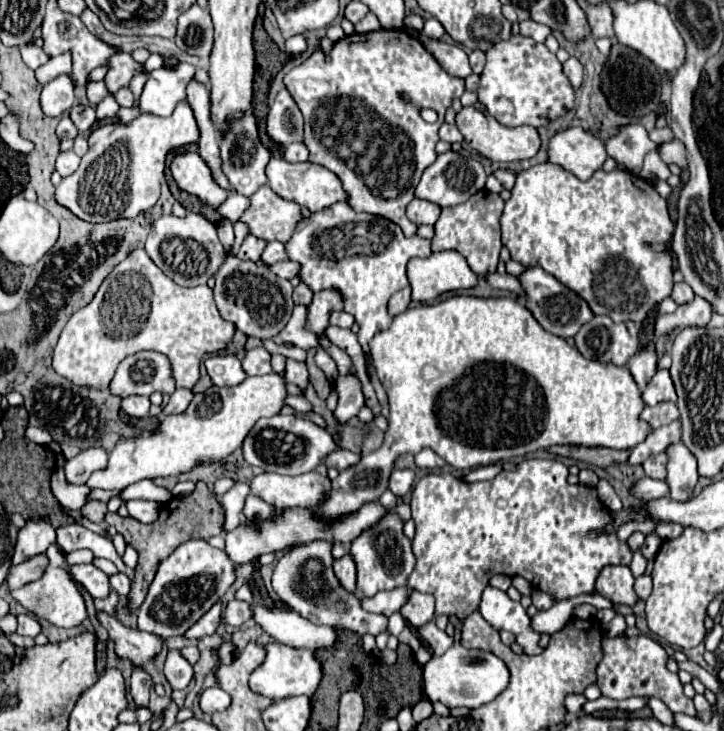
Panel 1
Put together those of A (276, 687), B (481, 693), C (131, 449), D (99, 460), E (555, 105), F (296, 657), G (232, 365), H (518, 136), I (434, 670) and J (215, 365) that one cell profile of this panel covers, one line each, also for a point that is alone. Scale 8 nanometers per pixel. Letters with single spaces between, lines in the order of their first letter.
A F
B I
C
D
E
G J
H

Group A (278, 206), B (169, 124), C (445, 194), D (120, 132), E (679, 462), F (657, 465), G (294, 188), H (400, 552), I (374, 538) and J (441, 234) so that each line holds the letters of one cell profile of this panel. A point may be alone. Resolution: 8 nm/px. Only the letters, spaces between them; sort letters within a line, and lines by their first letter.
A
B D
C
E
F
G
H I
J

